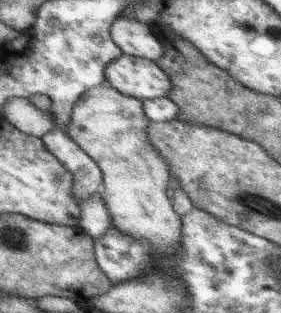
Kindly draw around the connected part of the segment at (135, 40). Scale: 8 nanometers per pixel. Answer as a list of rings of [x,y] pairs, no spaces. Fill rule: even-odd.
[[[121,16],[116,20],[112,25],[112,36],[125,54],[153,62],[165,54],[162,43],[150,32],[150,28],[130,16]]]

